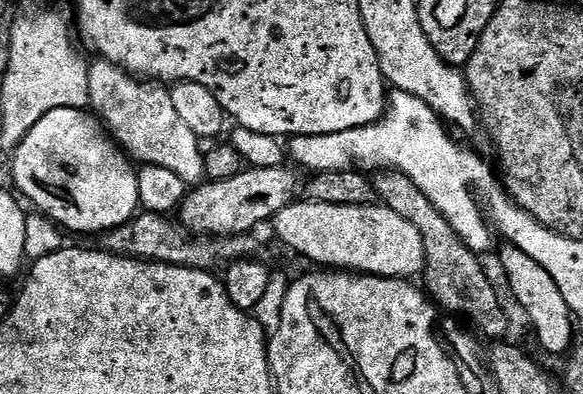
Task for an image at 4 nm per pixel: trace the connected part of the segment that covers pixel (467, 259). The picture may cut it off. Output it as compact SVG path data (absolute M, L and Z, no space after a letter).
M379 173L374 178L374 186L384 205L392 212L396 212L396 216L404 216L404 220L408 220L408 224L415 226L424 240L425 293L445 313L447 310L450 316L457 316L459 319L467 318L475 326L473 329L479 335L487 334L490 340L501 339L505 335L502 333L506 330L506 310L498 299L497 288L490 283L490 278L486 275L481 260L478 259L479 255L471 250L460 236L456 236L456 232L452 232L452 226L448 224L448 220L444 220L444 216L440 216L436 204L432 204L432 200L428 200L428 196L424 196L424 192L420 192L420 188L416 188L416 184L412 184L412 180L408 180L403 174Z

